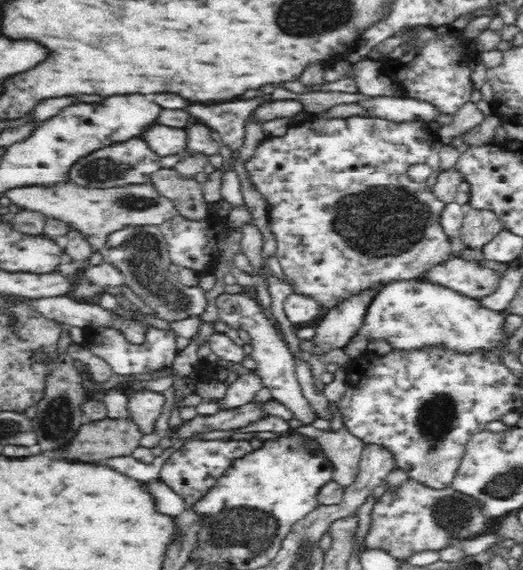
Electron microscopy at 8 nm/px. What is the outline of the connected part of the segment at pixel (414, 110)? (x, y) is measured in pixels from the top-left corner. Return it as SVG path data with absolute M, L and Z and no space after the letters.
M384 94L368 96L357 103L371 116L392 119L396 122L420 119L427 123L442 115L431 104L409 97L392 97Z

